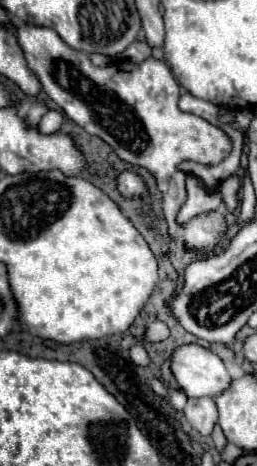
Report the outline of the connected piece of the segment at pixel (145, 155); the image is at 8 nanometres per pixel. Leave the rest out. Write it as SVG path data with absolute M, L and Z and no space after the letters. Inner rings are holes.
M27 24L17 28L17 40L25 52L29 68L39 76L43 92L49 94L49 98L53 102L57 102L63 108L63 112L77 126L81 126L91 136L97 136L103 142L107 142L121 160L125 160L133 166L145 168L155 178L157 188L159 188L161 198L163 198L163 214L165 214L167 230L169 230L167 236L175 238L177 232L181 230L181 226L177 222L177 214L187 200L185 172L181 172L179 166L185 160L191 160L191 162L197 162L203 166L219 164L231 152L232 144L229 136L221 128L213 126L211 122L207 122L195 114L181 112L177 108L179 84L163 60L149 58L141 64L111 62L111 64L99 68L89 60L87 52L75 52L71 46L67 46L53 28L35 28L35 26L27 26Z

